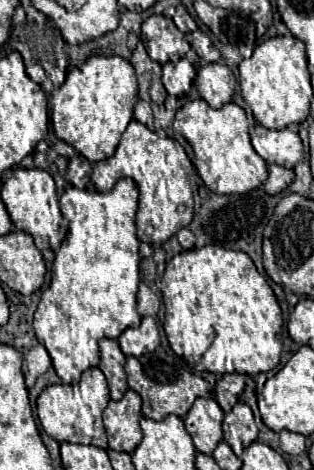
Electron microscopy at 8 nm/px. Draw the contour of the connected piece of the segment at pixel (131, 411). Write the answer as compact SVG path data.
M128 390L124 398L118 402L114 400L108 402L104 410L108 448L126 454L134 452L134 448L142 440L142 430L138 424L138 420L142 418L140 406L142 406L142 398L134 390Z

